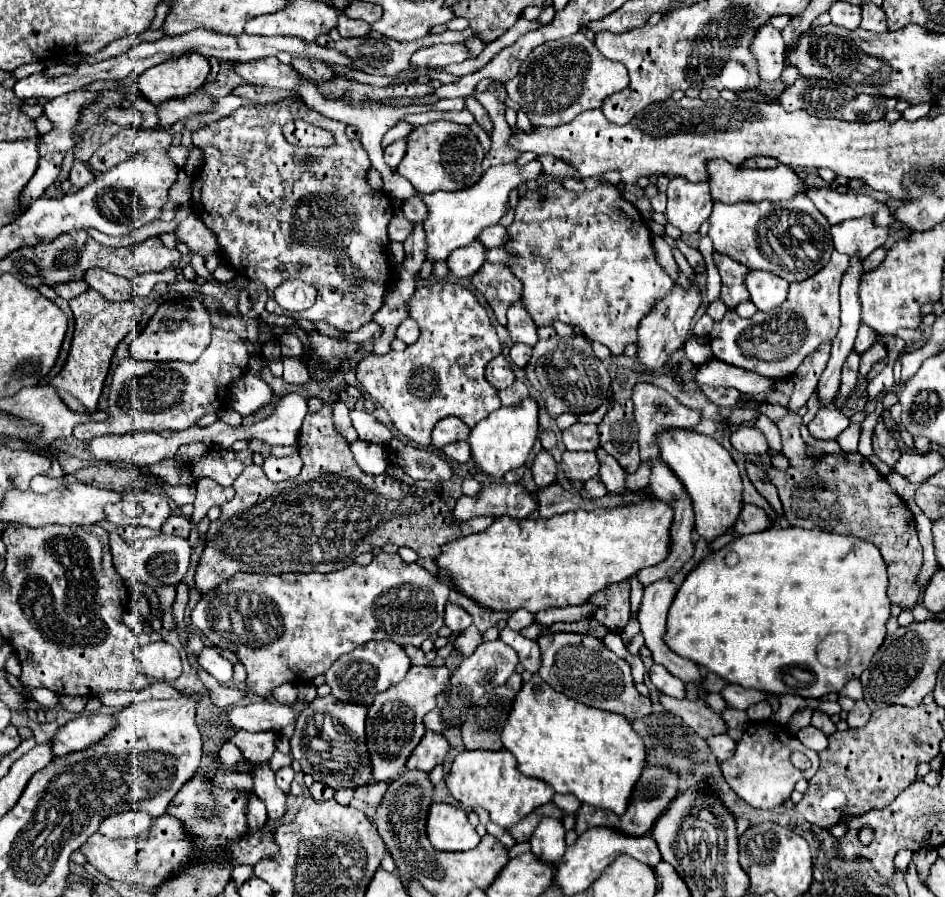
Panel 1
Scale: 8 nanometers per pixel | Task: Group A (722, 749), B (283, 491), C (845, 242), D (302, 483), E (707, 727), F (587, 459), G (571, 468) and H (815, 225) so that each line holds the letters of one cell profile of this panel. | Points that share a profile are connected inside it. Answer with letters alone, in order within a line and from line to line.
A
B D
C
E
F G
H

